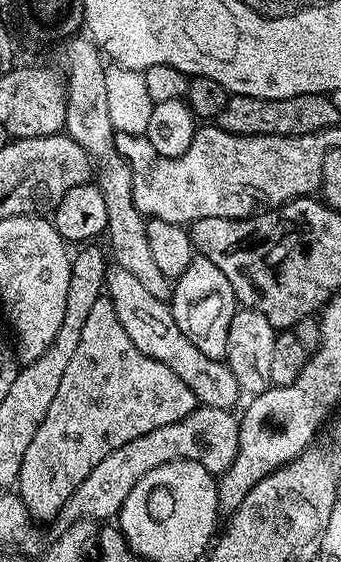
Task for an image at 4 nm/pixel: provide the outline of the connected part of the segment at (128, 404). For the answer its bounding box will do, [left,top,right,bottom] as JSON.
[17,298,197,522]

